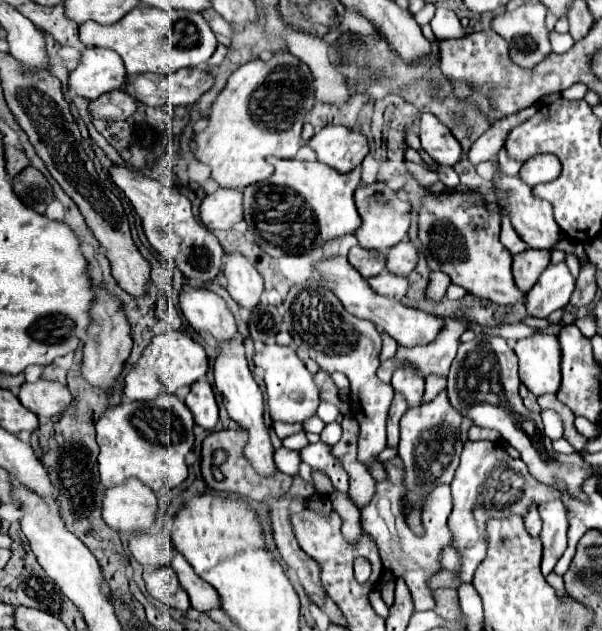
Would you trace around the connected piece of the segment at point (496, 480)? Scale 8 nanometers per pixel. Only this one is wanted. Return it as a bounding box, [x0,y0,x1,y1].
[450,440,560,582]

